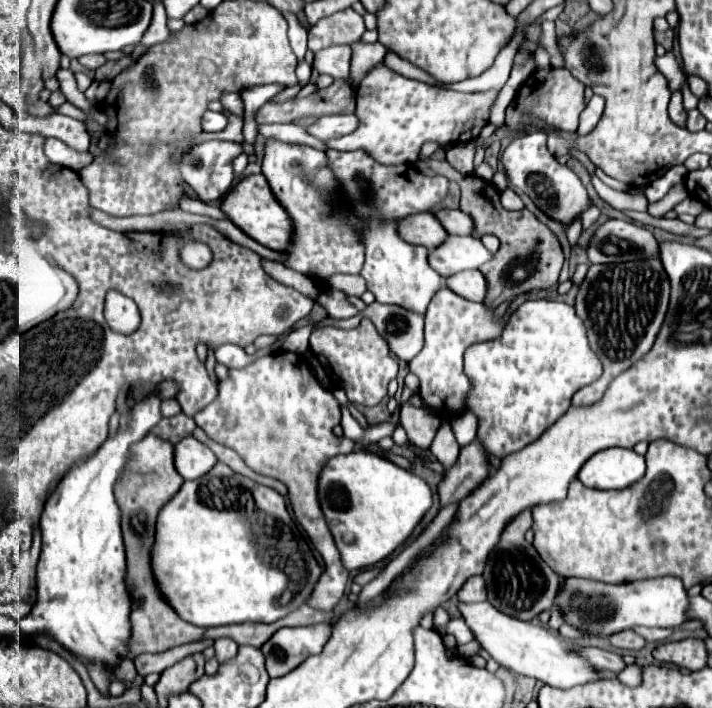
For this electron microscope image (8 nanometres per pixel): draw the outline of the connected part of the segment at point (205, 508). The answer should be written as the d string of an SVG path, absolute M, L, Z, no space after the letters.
M216 463L216 467L200 479L184 481L178 495L160 511L156 545L152 549L152 571L166 601L182 619L198 627L246 621L274 623L304 605L322 575L308 547L308 539L286 509L284 497L270 487L234 473L224 463Z

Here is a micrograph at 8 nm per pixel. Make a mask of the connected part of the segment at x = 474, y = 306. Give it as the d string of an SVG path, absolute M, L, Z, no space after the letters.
M446 285L438 289L426 311L426 325L424 325L426 343L422 351L414 357L414 361L410 361L410 371L420 379L420 397L428 405L428 409L432 409L436 415L442 417L446 413L448 417L450 415L446 407L448 399L468 399L470 379L464 373L462 355L470 343L500 337L508 319L510 319L508 313L496 317L494 309L490 309L488 305L466 301Z

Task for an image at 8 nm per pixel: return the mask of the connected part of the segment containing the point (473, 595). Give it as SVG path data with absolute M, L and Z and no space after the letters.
M480 575L470 577L470 581L466 581L466 585L462 587L462 591L458 591L458 599L462 603L480 603L486 601L486 583Z

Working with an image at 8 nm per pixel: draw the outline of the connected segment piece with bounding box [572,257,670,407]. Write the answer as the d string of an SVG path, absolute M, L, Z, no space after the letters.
M658 257L626 261L626 263L606 263L590 265L586 279L582 281L576 295L576 313L582 317L588 329L590 347L600 357L604 373L592 385L582 387L572 397L572 407L590 407L600 401L614 377L630 369L640 361L654 345L658 329L666 317L670 303L670 279L662 269Z

